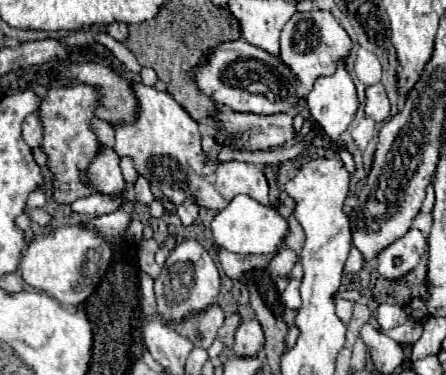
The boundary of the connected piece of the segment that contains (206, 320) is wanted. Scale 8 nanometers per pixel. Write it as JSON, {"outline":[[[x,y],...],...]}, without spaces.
{"outline":[[[214,303],[210,305],[210,309],[206,309],[204,313],[198,313],[198,315],[192,315],[188,317],[186,321],[178,323],[178,325],[172,325],[180,335],[188,337],[194,347],[202,347],[202,349],[208,349],[212,345],[212,341],[216,339],[216,333],[218,329],[224,325],[224,313],[222,309]]]}

